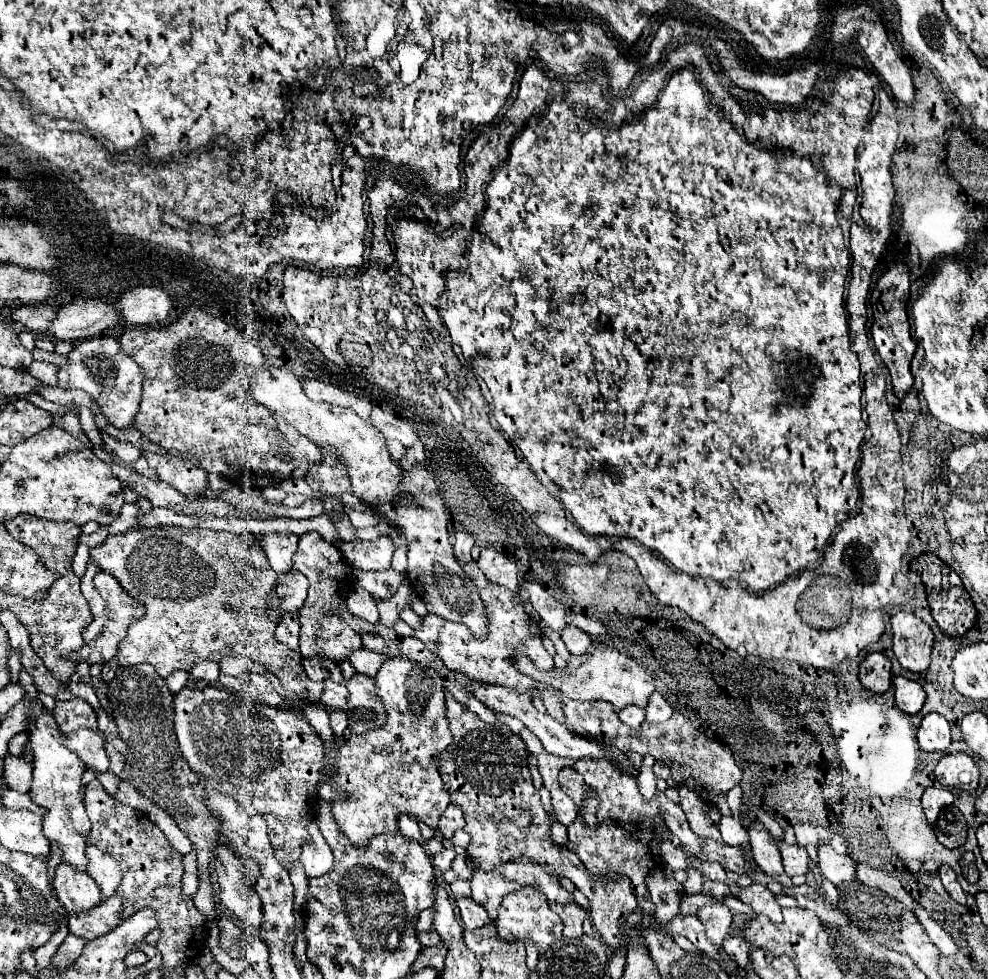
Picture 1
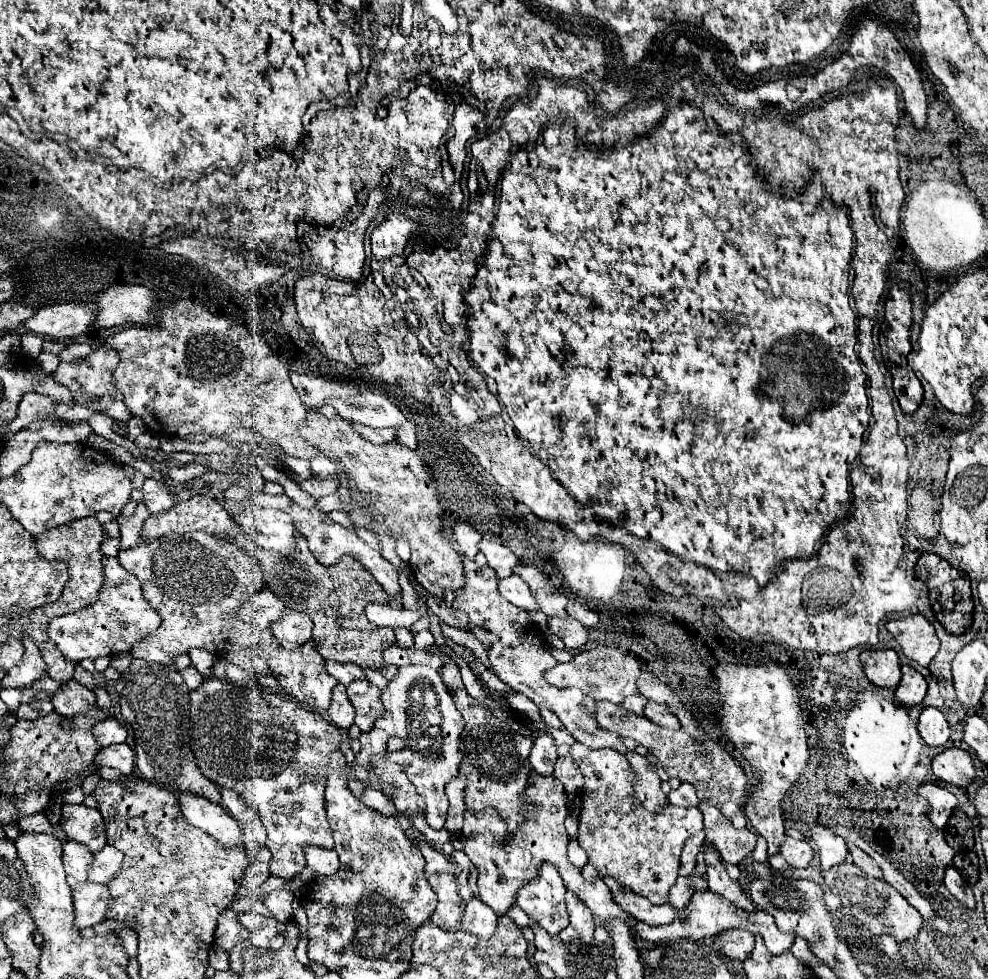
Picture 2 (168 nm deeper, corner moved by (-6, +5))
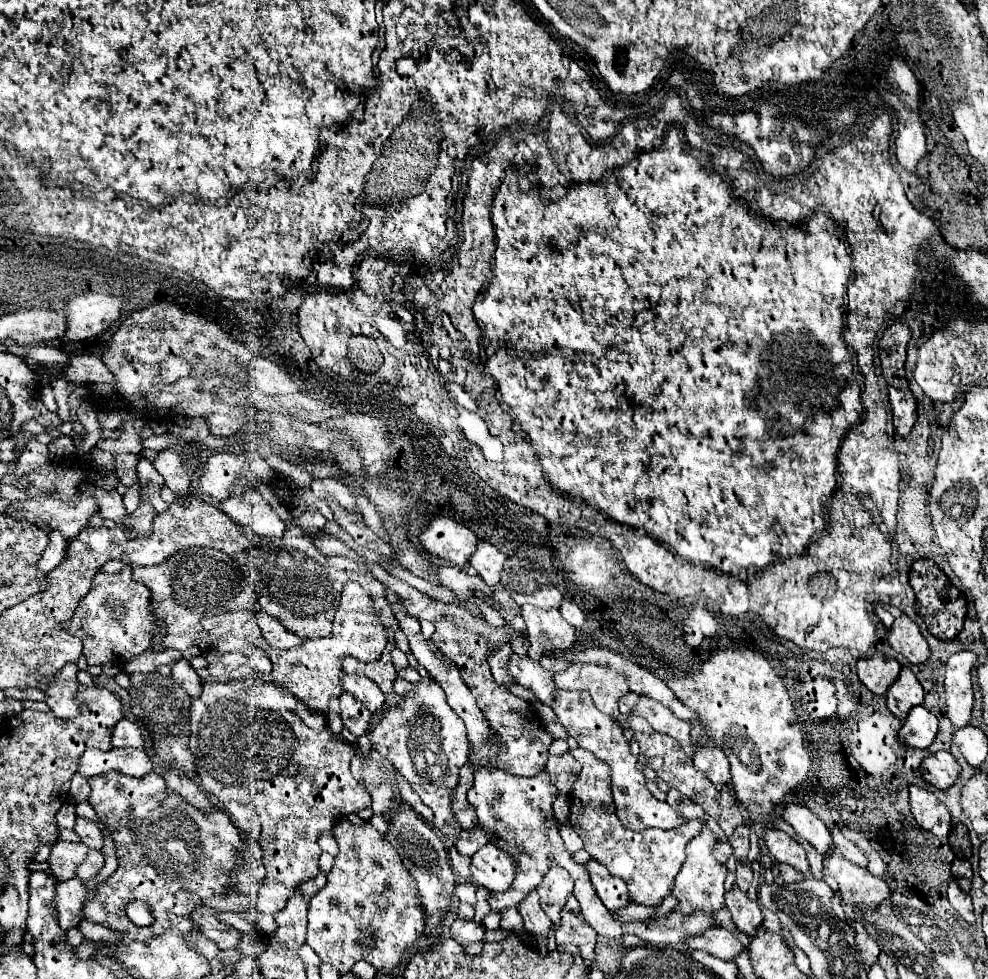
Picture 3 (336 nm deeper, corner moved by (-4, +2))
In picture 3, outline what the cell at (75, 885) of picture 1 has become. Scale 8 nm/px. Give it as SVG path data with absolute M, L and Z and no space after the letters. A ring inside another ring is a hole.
M57 842L51 848L51 856L49 856L49 868L53 872L53 876L59 882L71 880L77 876L77 866L87 858L87 844L83 842Z

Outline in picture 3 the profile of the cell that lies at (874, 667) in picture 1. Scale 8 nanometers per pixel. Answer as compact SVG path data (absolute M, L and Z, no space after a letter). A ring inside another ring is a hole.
M875 654L871 658L861 658L857 662L857 674L861 682L873 694L879 696L883 696L891 688L893 680L899 678L899 672L901 672L901 664L885 654Z

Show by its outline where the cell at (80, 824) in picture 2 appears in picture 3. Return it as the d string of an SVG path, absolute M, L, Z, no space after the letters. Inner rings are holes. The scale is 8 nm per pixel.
M77 818L75 822L75 834L81 838L81 842L85 842L89 848L103 848L103 838L101 838L101 830L93 820L87 818Z

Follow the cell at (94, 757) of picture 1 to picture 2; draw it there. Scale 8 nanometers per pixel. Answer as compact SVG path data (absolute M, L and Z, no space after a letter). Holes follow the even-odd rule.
M109 717L107 721L95 725L95 739L101 747L123 743L127 739L127 729L115 717Z

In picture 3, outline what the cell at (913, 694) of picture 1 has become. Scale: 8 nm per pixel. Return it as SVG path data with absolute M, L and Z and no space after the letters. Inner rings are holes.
M903 666L899 678L893 682L893 686L887 692L887 708L901 720L907 718L909 710L913 706L923 704L923 686L911 672L911 668Z

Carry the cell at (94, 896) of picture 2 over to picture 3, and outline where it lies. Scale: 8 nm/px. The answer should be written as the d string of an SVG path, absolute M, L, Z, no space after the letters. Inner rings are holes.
M73 878L69 882L59 882L57 886L57 920L61 928L71 930L83 918L83 906L87 900L87 886L83 880Z

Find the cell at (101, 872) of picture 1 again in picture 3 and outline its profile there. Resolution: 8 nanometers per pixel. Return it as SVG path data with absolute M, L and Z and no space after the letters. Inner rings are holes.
M91 850L91 852L87 854L87 860L77 868L77 878L85 880L85 882L87 882L87 880L93 880L93 878L101 872L103 864L105 864L103 852L101 852L101 850Z

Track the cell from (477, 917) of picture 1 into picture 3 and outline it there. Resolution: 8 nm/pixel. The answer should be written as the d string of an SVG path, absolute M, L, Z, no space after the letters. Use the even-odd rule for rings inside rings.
M457 918L451 924L451 936L459 944L485 942L485 928L483 928L483 924L477 924L475 920L461 920L461 918Z

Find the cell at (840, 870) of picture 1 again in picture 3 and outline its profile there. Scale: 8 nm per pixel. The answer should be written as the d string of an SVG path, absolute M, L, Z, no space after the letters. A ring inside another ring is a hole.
M787 804L783 812L783 820L793 826L793 830L805 838L819 854L829 854L833 850L833 838L827 826L805 806Z

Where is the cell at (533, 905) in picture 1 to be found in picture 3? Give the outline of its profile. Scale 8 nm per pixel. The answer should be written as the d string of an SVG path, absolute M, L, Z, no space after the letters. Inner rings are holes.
M561 866L549 868L541 884L537 886L539 904L545 910L545 914L551 918L555 928L561 926L561 908L565 906L571 892L573 892L573 880L569 872L565 872L565 868Z

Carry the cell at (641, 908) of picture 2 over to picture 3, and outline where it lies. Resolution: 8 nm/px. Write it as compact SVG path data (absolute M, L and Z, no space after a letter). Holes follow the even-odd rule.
M591 860L591 862L587 864L587 872L589 872L589 876L591 876L591 882L593 882L595 890L597 890L597 896L601 898L601 902L603 902L609 910L617 912L617 910L625 908L627 904L631 904L627 886L625 886L625 882L623 882L621 878L611 876L611 874L609 874L599 862L595 862L595 860Z

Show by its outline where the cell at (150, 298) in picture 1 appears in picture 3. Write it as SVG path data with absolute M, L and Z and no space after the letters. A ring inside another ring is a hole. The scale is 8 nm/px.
M83 294L67 302L65 340L83 340L107 332L123 310L125 298L109 294Z

